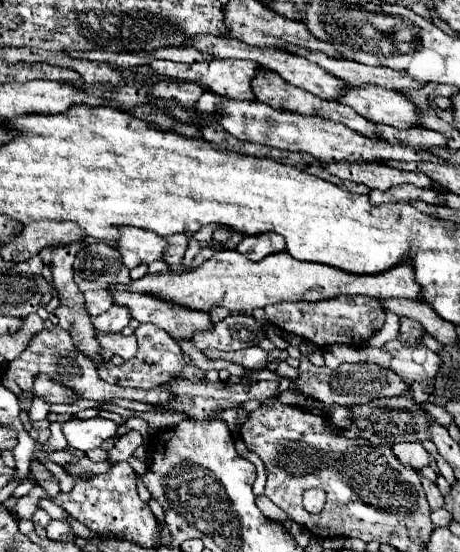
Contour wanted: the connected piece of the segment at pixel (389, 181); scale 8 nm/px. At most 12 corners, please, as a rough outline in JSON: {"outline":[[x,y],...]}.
{"outline":[[367,163],[323,165],[331,175],[387,191],[401,183],[431,187],[425,173]]}

